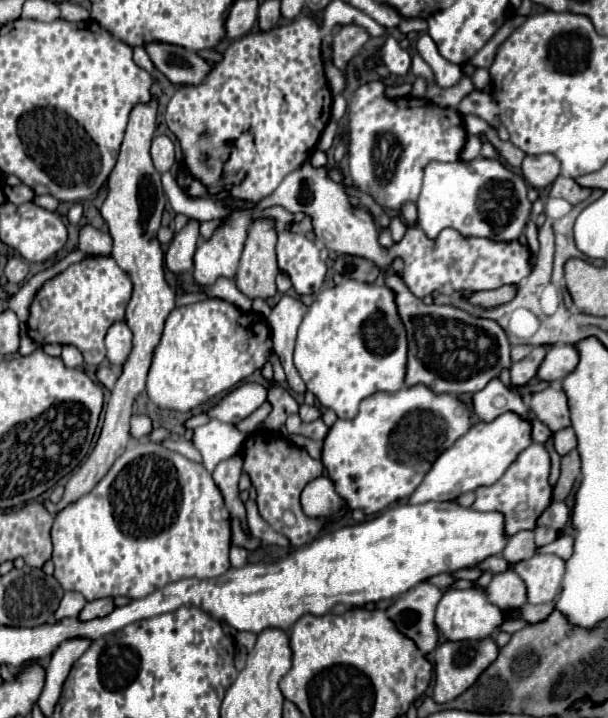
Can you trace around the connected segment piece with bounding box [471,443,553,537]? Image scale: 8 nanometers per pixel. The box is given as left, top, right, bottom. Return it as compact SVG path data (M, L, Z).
M533 443L511 463L511 467L497 483L489 487L479 487L475 491L475 503L471 505L471 509L503 513L505 537L513 537L519 531L533 531L541 513L551 505L553 485L549 483L549 473L551 473L551 455L547 447L541 443Z

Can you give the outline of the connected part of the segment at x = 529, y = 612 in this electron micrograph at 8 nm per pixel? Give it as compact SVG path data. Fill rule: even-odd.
M525 603L521 609L523 609L523 619L527 619L529 623L539 623L541 619L545 619L545 615L549 615L549 611L555 609L555 603L545 603L537 607L533 607L531 603Z

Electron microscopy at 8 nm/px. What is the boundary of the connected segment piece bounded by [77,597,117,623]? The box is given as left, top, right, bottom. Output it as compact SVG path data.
M111 597L95 599L95 601L89 601L89 603L83 607L83 611L79 613L77 619L79 619L81 623L93 621L93 619L97 619L97 617L107 617L107 615L111 615L115 609L117 609L117 605L115 605L115 601L113 601Z

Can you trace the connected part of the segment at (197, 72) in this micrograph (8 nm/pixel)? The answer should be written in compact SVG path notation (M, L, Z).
M147 41L147 43L143 43L143 49L147 51L155 69L161 71L173 85L197 87L207 79L207 75L213 69L195 51L189 51L179 45Z

